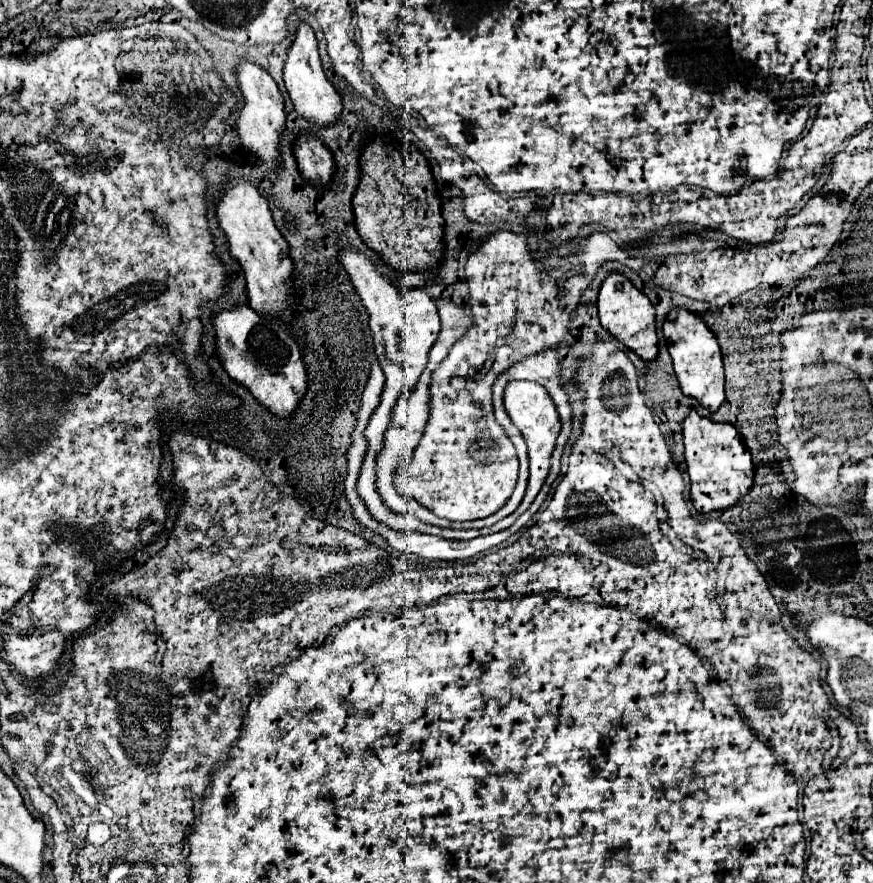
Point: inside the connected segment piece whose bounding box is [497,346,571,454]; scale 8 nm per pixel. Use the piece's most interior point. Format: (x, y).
(543, 368)

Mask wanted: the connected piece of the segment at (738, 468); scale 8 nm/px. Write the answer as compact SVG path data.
M695 408L681 422L683 444L685 444L685 464L691 478L691 502L699 512L711 512L733 506L753 484L755 466L751 454L743 444L741 434L733 424L717 424L705 416L699 416Z

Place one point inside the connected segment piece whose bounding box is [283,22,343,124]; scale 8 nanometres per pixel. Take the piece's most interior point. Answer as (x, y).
(313, 96)

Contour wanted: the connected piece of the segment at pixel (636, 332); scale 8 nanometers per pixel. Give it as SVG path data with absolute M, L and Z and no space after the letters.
M609 272L603 280L597 296L597 310L601 326L633 350L643 360L653 360L657 356L657 334L655 334L655 310L649 298L637 290L621 272Z

